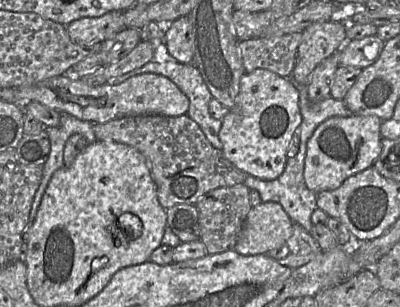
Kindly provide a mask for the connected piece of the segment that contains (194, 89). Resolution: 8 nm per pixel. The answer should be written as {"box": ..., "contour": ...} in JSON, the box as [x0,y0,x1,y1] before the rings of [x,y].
{"box":[107,60,222,151],"contour":[[[175,60],[149,61],[140,68],[109,80],[107,84],[118,85],[133,76],[144,73],[159,74],[174,82],[189,99],[186,115],[200,126],[212,146],[222,151],[222,143],[219,138],[222,119],[213,118],[208,111],[209,102],[213,97],[198,68],[193,63],[182,64]]]}

